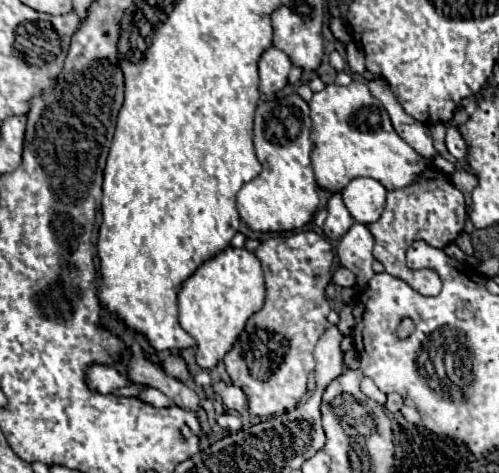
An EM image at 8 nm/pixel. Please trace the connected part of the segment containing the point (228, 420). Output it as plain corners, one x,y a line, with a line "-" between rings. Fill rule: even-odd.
220,414
220,416
218,416
218,424
220,424
222,428
230,430
230,432
240,430
240,426
242,426
240,418
238,418
238,416
234,416
234,414

